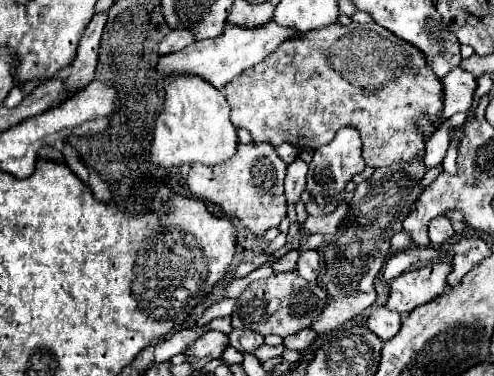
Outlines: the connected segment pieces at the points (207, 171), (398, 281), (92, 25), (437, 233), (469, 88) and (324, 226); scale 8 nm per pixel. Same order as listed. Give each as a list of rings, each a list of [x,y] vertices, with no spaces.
[[[252,143],[240,145],[234,159],[226,161],[222,167],[190,167],[186,181],[194,197],[208,199],[226,217],[236,219],[244,229],[252,231],[254,237],[262,237],[268,229],[278,227],[286,217],[286,199],[282,189],[284,177],[286,163],[276,155],[274,147],[270,143]]]
[[[436,261],[428,263],[426,267],[402,273],[390,285],[386,309],[410,313],[412,309],[436,299],[446,289],[448,273],[450,273],[450,261]]]
[[[106,11],[94,13],[88,27],[82,33],[82,39],[78,43],[78,53],[74,57],[74,63],[70,67],[70,83],[80,83],[82,87],[94,79],[94,71],[98,65],[98,51],[100,51],[100,39],[106,25]]]
[[[446,217],[432,219],[430,225],[428,225],[428,231],[430,231],[432,245],[442,245],[444,241],[454,237],[454,229],[452,229],[452,225],[450,225],[450,221]]]
[[[454,67],[446,75],[446,79],[442,79],[442,85],[444,85],[444,119],[452,117],[458,111],[468,111],[472,107],[476,79],[470,71]]]
[[[350,199],[340,201],[338,209],[334,213],[328,215],[320,215],[320,217],[308,217],[304,221],[304,225],[300,227],[300,235],[302,233],[324,233],[324,235],[334,235],[338,231],[340,221],[348,215],[350,209]]]

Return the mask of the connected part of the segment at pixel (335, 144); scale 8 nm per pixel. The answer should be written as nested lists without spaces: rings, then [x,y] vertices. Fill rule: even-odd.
[[[340,129],[336,133],[336,137],[328,143],[316,149],[310,169],[308,169],[308,179],[306,179],[306,189],[310,191],[310,195],[314,199],[328,199],[328,197],[336,197],[340,193],[344,193],[344,187],[348,181],[354,179],[354,175],[362,173],[366,167],[364,159],[362,159],[362,141],[358,131],[352,129]]]

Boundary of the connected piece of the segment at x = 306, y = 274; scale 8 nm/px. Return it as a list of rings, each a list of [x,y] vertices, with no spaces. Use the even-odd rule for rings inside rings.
[[[318,249],[302,251],[300,253],[300,259],[298,259],[298,265],[296,265],[296,271],[306,281],[316,281],[318,275],[320,275],[320,269],[322,269],[322,261],[324,259],[322,259],[322,255],[320,255]]]

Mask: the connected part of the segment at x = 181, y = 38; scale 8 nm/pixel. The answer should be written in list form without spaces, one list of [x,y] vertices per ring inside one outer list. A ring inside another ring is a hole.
[[[174,29],[160,41],[158,53],[160,55],[168,55],[168,53],[174,53],[174,51],[180,51],[180,49],[188,47],[190,43],[194,43],[194,35],[190,35],[190,31]]]

